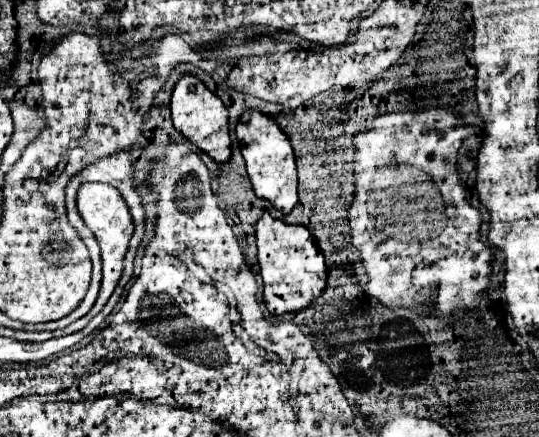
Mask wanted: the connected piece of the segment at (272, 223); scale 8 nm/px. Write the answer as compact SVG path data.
M268 210L254 224L256 246L258 246L258 266L264 280L264 304L272 314L284 314L306 308L326 286L328 268L324 256L316 246L314 236L306 226L290 226L278 218L272 218Z

